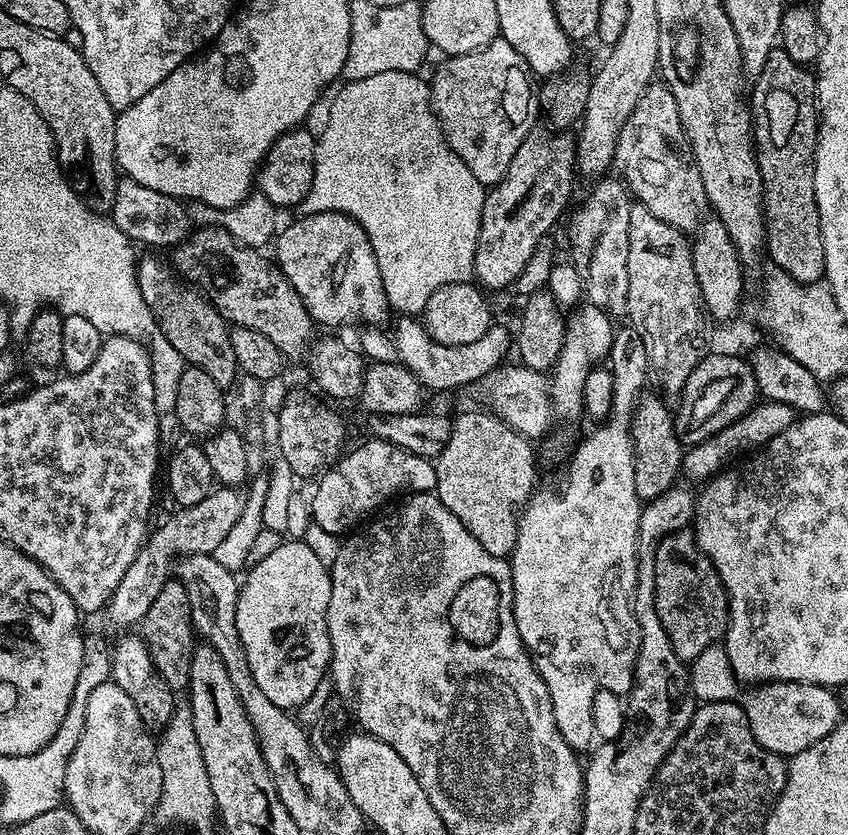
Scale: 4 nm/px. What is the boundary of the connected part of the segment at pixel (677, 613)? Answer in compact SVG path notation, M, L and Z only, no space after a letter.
M695 531L672 532L658 546L658 554L654 558L654 586L656 609L662 622L662 630L666 630L674 646L674 654L678 654L680 660L685 662L696 660L698 654L723 641L724 634L728 630L728 595L718 570L714 570L708 555L698 546Z

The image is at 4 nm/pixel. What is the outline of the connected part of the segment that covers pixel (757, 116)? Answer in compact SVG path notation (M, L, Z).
M777 46L772 49L770 58L766 58L766 66L762 66L753 84L756 85L750 88L750 111L756 161L764 183L764 226L768 231L766 256L776 263L773 265L779 271L800 284L813 284L824 279L826 266L826 254L822 250L822 226L815 219L818 212L814 198L814 154L818 127L816 78L805 65L794 61L782 47Z

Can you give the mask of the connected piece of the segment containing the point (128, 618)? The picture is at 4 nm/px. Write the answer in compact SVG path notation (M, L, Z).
M216 486L213 487L206 498L202 498L202 502L177 507L175 509L177 512L157 532L155 529L148 539L144 541L144 545L140 547L138 554L134 558L134 562L130 562L130 570L126 570L126 574L122 574L122 582L118 582L114 594L108 599L106 605L107 619L111 623L113 620L116 624L139 625L144 621L146 610L150 610L150 606L154 606L154 598L158 598L159 592L162 591L162 586L166 586L173 575L174 565L177 563L178 558L189 556L190 554L202 554L203 552L213 554L217 547L221 545L222 538L233 529L235 522L241 517L244 501L245 493L243 491Z

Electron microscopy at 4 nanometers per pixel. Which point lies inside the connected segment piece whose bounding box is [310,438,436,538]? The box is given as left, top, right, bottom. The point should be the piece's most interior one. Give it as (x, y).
(360, 481)

